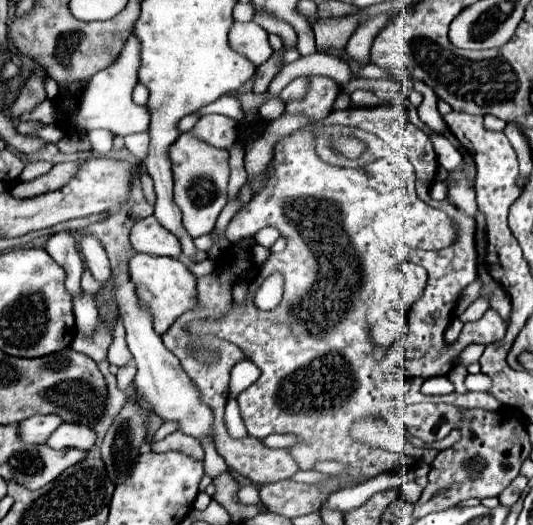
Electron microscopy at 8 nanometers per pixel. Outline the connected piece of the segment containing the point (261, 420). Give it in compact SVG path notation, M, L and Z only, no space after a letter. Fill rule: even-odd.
M385 105L383 107L369 107L369 109L349 107L349 109L333 111L329 115L329 122L324 123L323 125L345 124L345 127L355 127L379 137L383 141L383 143L379 143L379 161L375 161L367 167L361 167L361 169L341 169L341 167L333 167L333 165L323 163L315 155L311 133L291 133L291 135L283 137L275 145L275 153L273 153L275 173L273 173L273 177L269 179L267 187L261 193L257 193L231 219L231 223L225 229L225 235L231 242L240 241L243 238L253 237L260 230L253 229L253 223L265 223L265 225L273 225L281 231L281 235L287 239L287 247L283 253L271 255L271 259L267 259L265 265L261 267L261 271L258 271L253 283L249 285L247 307L235 307L233 305L229 315L223 317L221 321L215 321L215 323L195 321L189 325L189 331L191 333L213 333L221 339L231 341L233 345L241 347L245 357L255 361L257 367L261 369L261 377L253 385L249 385L243 393L239 393L239 397L237 397L243 423L245 423L251 437L263 439L271 433L293 433L301 439L299 445L289 449L289 453L293 455L295 461L301 461L301 463L309 461L311 465L315 465L317 461L339 461L339 463L349 465L349 471L347 471L349 475L371 479L379 473L393 471L401 457L397 453L359 443L351 437L351 433L349 433L351 425L355 421L363 419L365 415L377 415L391 429L397 429L397 426L399 429L400 423L402 423L402 429L409 435L411 433L405 429L409 417L404 416L404 404L451 403L453 407L459 407L459 409L481 407L481 409L491 409L491 411L497 411L501 407L499 401L491 395L453 391L453 393L443 396L426 396L421 393L421 386L428 378L448 376L451 369L459 363L459 353L467 345L471 345L471 343L489 345L489 343L497 341L497 337L505 337L505 323L499 317L499 313L489 307L479 321L463 325L457 341L453 341L453 343L443 341L445 329L453 318L454 306L456 307L460 293L471 281L477 279L477 237L475 237L477 225L475 225L473 217L463 213L453 203L433 201L429 197L429 187L433 185L433 181L437 177L437 167L439 167L437 155L433 151L429 137L423 131L419 131L415 125L411 125L411 121L407 119L403 109L385 107ZM423 207L445 209L445 213L449 217L453 217L453 221L459 225L459 239L453 247L443 249L443 251L439 251L441 249L433 251L433 249L409 247L405 243L405 237L407 237L405 235L405 217L407 215L411 217L413 211L423 209ZM273 273L281 273L285 279L283 299L273 311L261 311L253 305L253 297L257 293L257 285ZM429 277L443 279L439 283L445 283L445 313L441 313L441 319L439 317L427 317L435 311L415 311L415 303L420 298ZM375 303L391 305L395 309L407 311L409 328L407 325L405 333L389 349L379 349L369 341L367 313L369 313L369 307ZM389 377L411 379L415 383L413 385L415 393L413 393L411 401L413 399L415 401L413 403L399 403L397 407L393 407L393 401L389 401L389 391L387 391ZM367 451L371 451L371 465L353 463L353 461L365 461Z

